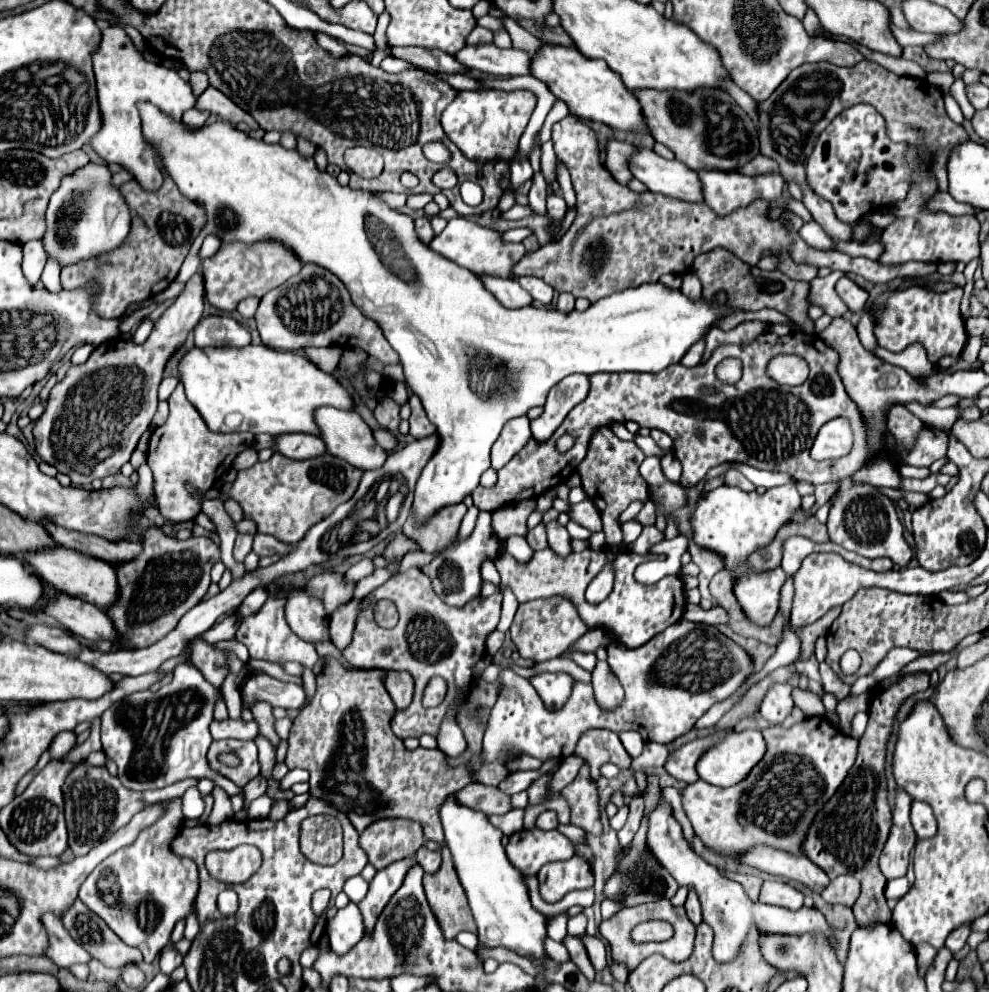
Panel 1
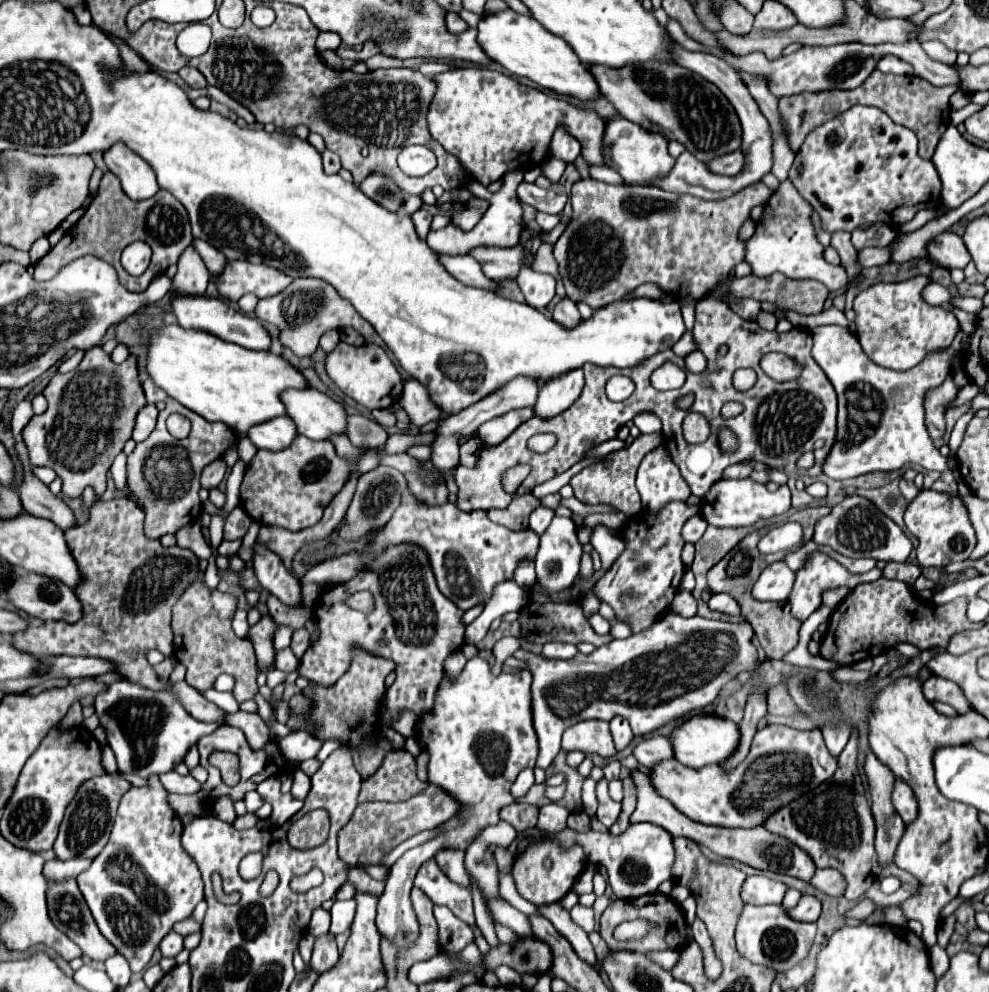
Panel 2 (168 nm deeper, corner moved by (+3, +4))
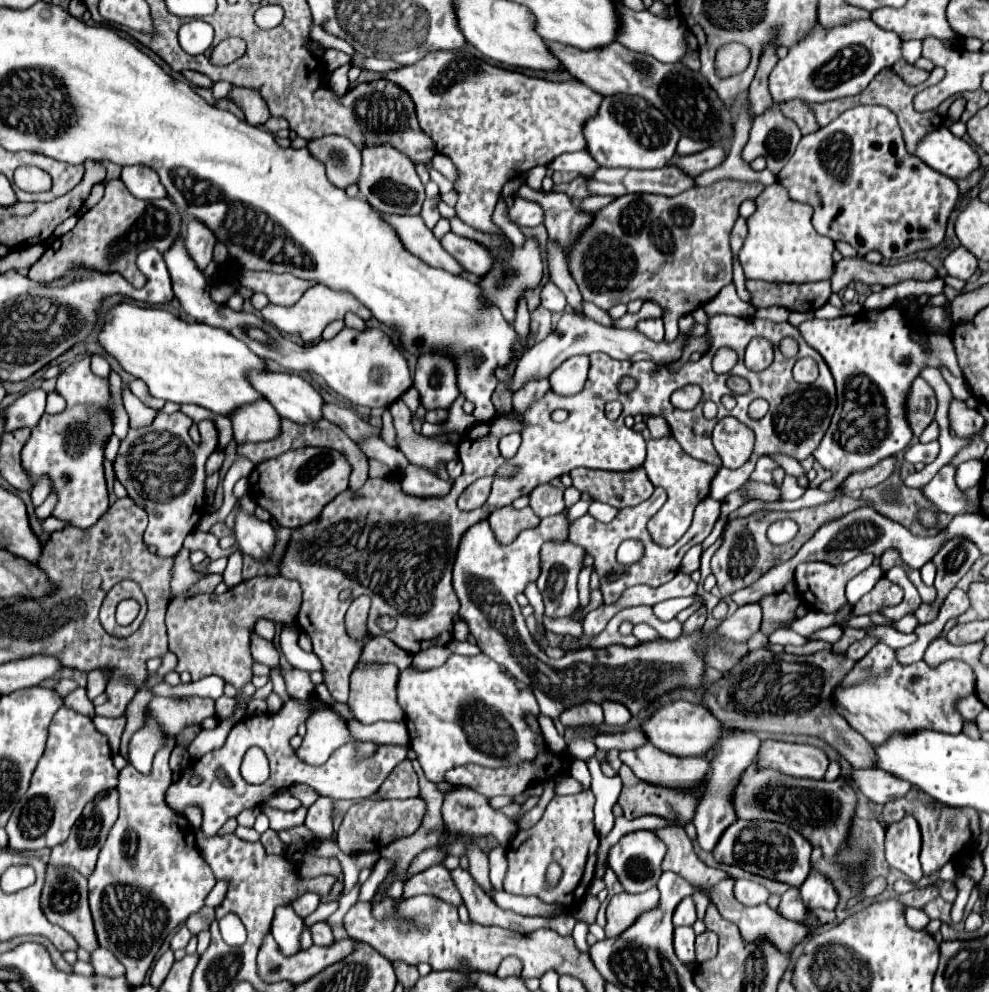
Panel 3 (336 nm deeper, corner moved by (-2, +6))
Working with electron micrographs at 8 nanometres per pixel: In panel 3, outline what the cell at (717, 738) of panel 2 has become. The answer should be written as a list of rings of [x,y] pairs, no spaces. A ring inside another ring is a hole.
[[[673,702],[667,706],[661,706],[653,712],[653,716],[645,722],[643,732],[647,734],[649,742],[655,744],[659,750],[669,752],[673,756],[705,756],[721,738],[721,722],[703,706],[691,704],[691,702]]]

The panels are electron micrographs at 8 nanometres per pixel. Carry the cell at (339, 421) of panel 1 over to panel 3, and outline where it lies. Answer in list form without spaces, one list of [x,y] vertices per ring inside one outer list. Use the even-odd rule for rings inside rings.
[[[251,372],[249,380],[283,418],[297,424],[315,424],[323,418],[323,396],[301,376],[285,372]]]

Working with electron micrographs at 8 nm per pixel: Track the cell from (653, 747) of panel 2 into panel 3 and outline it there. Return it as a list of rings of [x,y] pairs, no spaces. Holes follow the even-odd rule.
[[[619,730],[615,734],[601,734],[597,736],[595,744],[601,750],[635,750],[647,744],[647,736],[641,730]]]

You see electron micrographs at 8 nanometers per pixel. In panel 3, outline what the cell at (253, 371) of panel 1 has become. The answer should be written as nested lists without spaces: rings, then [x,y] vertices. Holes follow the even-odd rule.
[[[117,304],[115,308],[107,312],[107,322],[99,334],[99,342],[109,354],[113,354],[119,360],[119,364],[129,374],[141,378],[149,386],[149,392],[155,398],[171,400],[177,404],[197,404],[221,416],[231,416],[241,406],[263,400],[263,394],[257,392],[249,384],[247,374],[253,370],[265,372],[267,370],[265,362],[259,356],[255,356],[247,348],[247,344],[243,344],[241,340],[237,340],[235,336],[227,334],[221,328],[201,324],[201,322],[185,322],[161,308],[141,308],[135,304]]]

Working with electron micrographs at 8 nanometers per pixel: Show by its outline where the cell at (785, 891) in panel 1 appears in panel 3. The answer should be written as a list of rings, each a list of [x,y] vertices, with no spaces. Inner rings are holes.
[[[735,880],[735,888],[733,890],[735,890],[737,900],[743,902],[743,904],[749,904],[749,906],[763,904],[771,896],[771,892],[763,884],[753,882],[753,880]]]

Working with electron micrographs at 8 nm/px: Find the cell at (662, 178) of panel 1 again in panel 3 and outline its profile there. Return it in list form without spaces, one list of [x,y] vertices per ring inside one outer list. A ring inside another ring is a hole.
[[[607,96],[601,102],[599,114],[587,122],[585,138],[587,152],[605,168],[663,168],[675,156],[679,130],[639,96]]]

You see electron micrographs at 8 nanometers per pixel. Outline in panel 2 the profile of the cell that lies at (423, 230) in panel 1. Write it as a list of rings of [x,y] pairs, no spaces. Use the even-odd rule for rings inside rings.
[[[422,208],[422,210],[418,210],[418,212],[414,212],[412,214],[412,222],[414,222],[414,226],[416,226],[416,232],[418,232],[418,238],[426,238],[426,234],[428,234],[428,230],[430,230],[430,222],[432,222],[432,212],[428,212],[426,208]]]

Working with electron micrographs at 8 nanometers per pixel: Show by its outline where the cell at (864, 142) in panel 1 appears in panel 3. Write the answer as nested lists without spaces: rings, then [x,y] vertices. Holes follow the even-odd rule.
[[[885,106],[849,108],[827,126],[803,136],[795,156],[777,180],[793,200],[813,206],[813,226],[819,234],[849,242],[861,256],[869,250],[879,250],[885,258],[903,258],[917,250],[937,246],[945,236],[947,218],[959,196],[955,180],[947,180],[947,176],[931,170],[923,160],[905,150],[897,116]]]

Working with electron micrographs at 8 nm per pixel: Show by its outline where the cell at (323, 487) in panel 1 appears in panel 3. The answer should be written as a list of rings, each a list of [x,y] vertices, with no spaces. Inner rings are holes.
[[[297,448],[269,458],[249,474],[249,496],[257,506],[265,508],[281,526],[299,528],[317,520],[323,508],[343,490],[347,490],[349,462],[343,454],[329,448]]]

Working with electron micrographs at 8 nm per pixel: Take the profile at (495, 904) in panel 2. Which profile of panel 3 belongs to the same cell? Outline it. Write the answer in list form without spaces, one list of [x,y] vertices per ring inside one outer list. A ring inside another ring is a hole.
[[[467,844],[467,848],[469,848],[469,872],[475,878],[475,882],[483,888],[483,892],[487,892],[487,896],[491,896],[493,888],[489,882],[487,854],[483,854],[475,844]]]

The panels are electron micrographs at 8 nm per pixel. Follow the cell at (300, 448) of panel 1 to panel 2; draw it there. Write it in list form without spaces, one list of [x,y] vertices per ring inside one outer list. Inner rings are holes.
[[[288,416],[270,418],[270,422],[262,422],[250,428],[248,438],[256,448],[266,448],[276,452],[290,446],[290,442],[296,438],[296,428]]]

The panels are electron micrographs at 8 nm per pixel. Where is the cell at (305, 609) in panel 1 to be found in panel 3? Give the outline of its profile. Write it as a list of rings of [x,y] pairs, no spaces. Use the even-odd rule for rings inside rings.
[[[243,510],[237,516],[235,534],[241,552],[249,554],[255,560],[267,560],[269,554],[275,550],[275,530],[269,522],[261,522],[255,516],[247,516]]]

